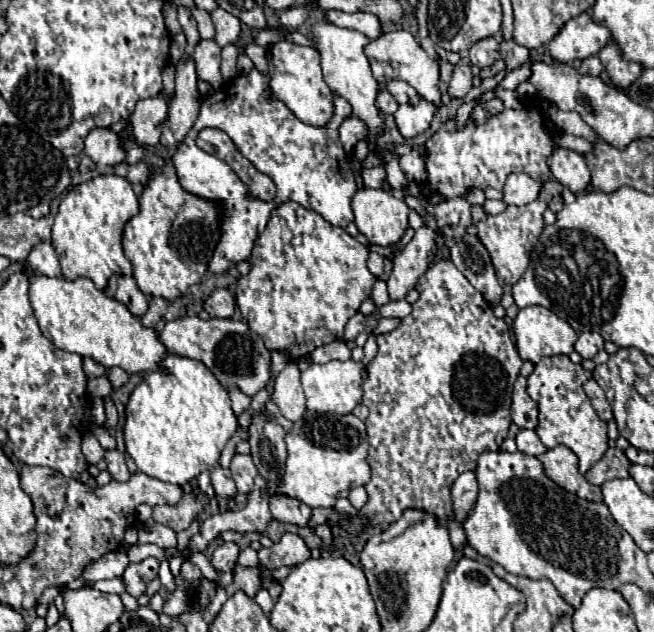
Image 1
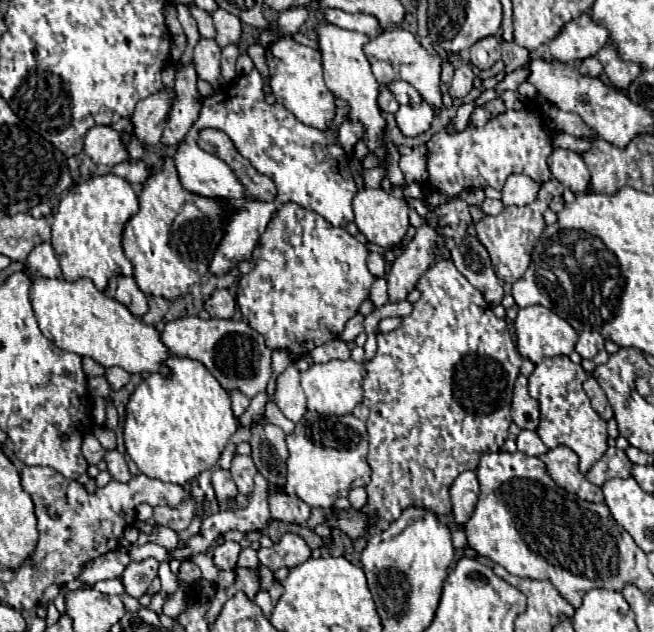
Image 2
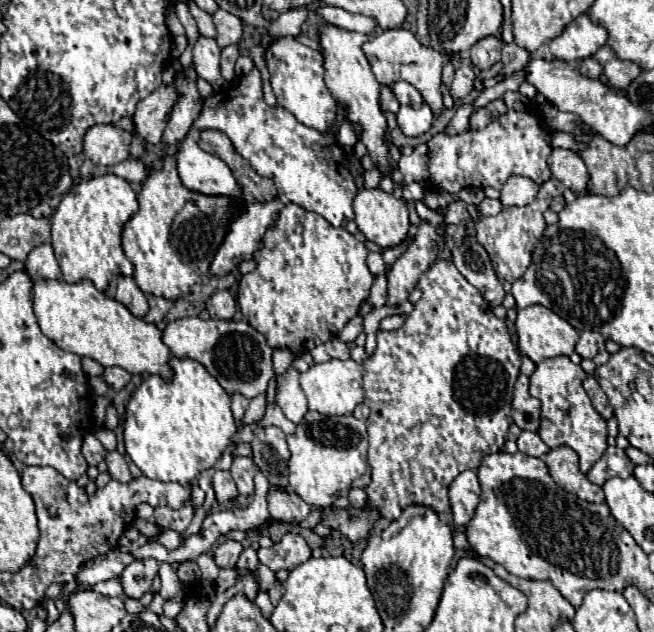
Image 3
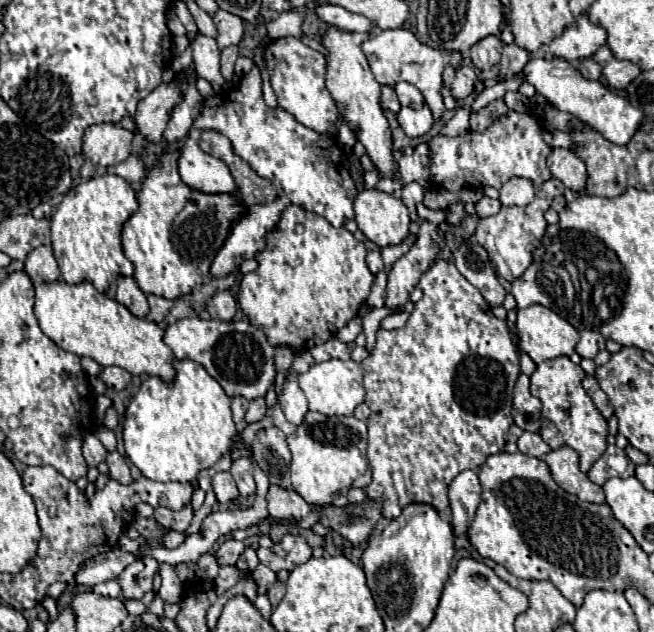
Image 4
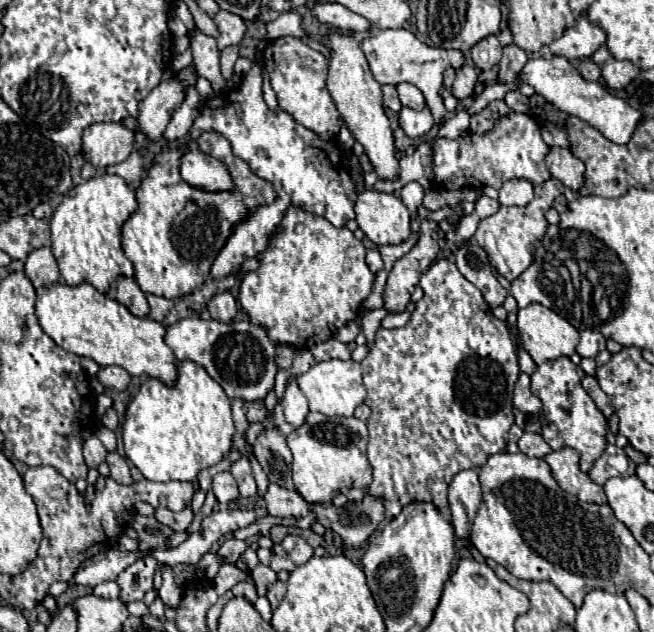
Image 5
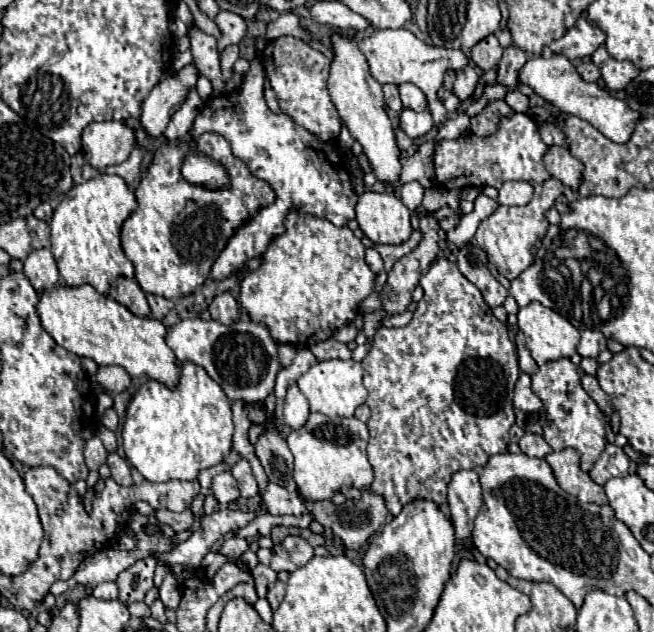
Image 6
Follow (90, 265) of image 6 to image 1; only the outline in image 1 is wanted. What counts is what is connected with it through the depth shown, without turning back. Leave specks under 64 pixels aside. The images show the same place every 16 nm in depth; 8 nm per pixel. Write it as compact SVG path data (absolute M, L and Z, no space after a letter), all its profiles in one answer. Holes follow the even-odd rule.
M100 174L76 188L72 188L60 202L60 210L52 226L52 244L60 256L62 274L68 280L88 276L100 290L112 274L132 274L132 264L122 252L124 224L138 214L138 196L132 184L116 174Z

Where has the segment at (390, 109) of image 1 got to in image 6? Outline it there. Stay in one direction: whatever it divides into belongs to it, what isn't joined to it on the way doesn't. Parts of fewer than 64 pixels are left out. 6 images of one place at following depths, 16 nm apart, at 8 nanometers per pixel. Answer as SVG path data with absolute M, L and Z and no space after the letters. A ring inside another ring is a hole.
M384 84L384 102L390 110L394 112L400 112L402 110L402 102L400 102L400 96L398 96L398 88L394 84Z

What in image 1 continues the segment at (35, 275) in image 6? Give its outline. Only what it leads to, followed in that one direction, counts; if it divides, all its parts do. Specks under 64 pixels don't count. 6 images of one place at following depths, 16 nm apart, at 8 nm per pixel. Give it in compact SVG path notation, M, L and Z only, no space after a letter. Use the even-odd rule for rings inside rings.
M40 242L40 244L36 244L30 250L30 254L28 254L26 260L28 260L32 272L40 272L44 276L62 276L58 254L56 254L52 242Z

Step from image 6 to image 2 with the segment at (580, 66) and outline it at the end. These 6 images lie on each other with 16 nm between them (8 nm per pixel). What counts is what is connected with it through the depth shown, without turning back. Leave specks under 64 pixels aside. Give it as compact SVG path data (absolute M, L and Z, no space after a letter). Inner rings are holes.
M590 56L590 58L586 58L586 60L582 60L582 64L580 64L580 74L584 74L584 76L600 76L602 74L602 64L600 64L600 60L596 60L596 56Z

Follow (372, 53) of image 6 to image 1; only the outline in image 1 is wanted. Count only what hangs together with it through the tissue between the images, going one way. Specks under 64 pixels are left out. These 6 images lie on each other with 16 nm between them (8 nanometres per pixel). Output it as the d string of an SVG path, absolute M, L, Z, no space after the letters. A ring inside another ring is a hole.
M396 30L396 32L388 32L382 34L380 38L372 40L366 46L366 58L370 60L374 78L378 82L386 82L386 80L404 80L408 82L412 88L416 88L416 92L434 102L436 106L440 106L440 90L438 90L438 58L430 58L422 46L416 42L416 38L406 32L406 30Z

